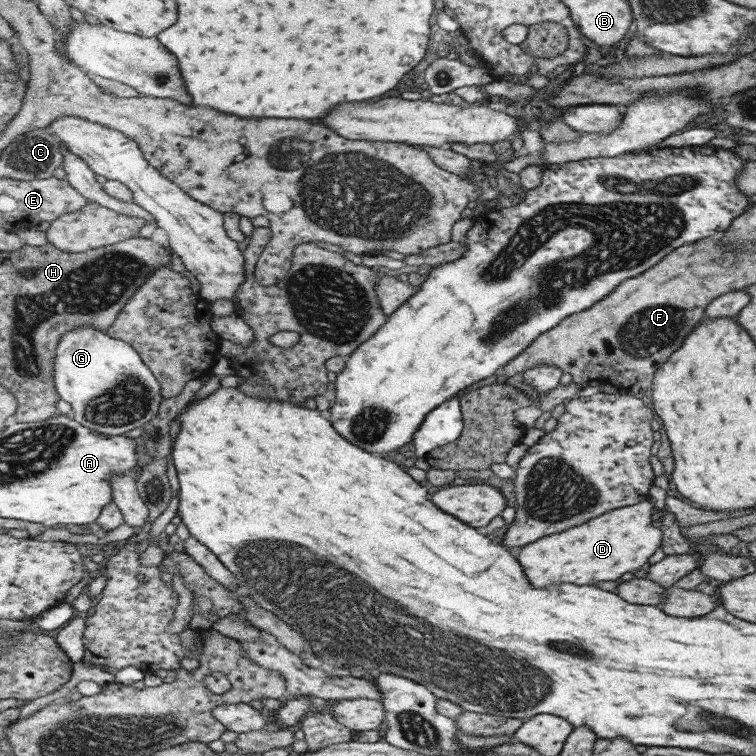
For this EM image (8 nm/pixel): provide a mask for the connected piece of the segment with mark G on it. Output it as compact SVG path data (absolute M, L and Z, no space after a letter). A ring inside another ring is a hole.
M77 326L77 330L63 338L56 358L56 387L61 398L71 405L70 415L73 419L107 436L121 436L144 427L157 416L164 398L160 380L157 380L140 352L125 340L117 340L93 326Z

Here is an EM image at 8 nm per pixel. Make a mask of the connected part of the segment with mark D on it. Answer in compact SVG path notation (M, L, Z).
M650 501L615 508L605 516L597 516L597 520L589 520L589 524L528 544L521 549L518 560L529 581L537 584L537 588L565 582L592 586L597 582L615 581L627 572L645 568L648 558L660 546L663 529L651 524L651 510Z

